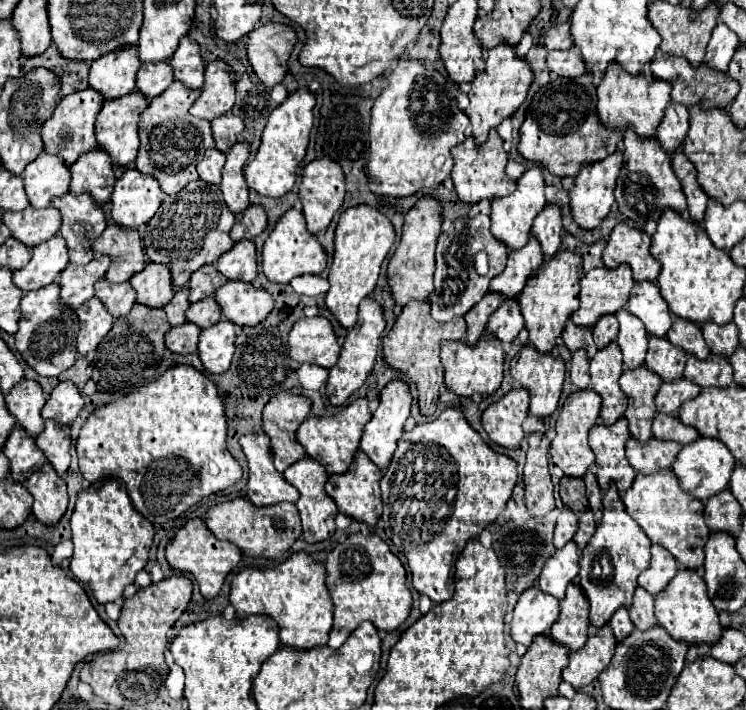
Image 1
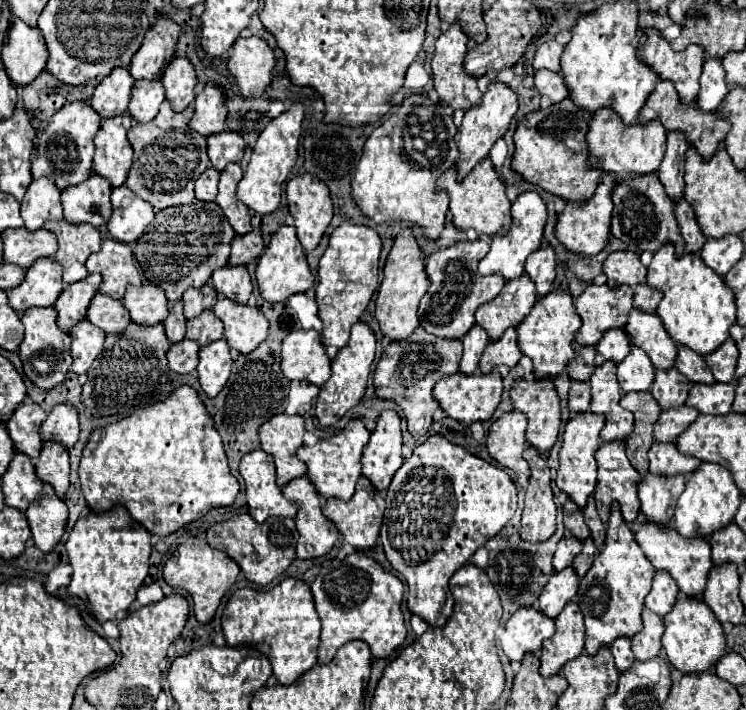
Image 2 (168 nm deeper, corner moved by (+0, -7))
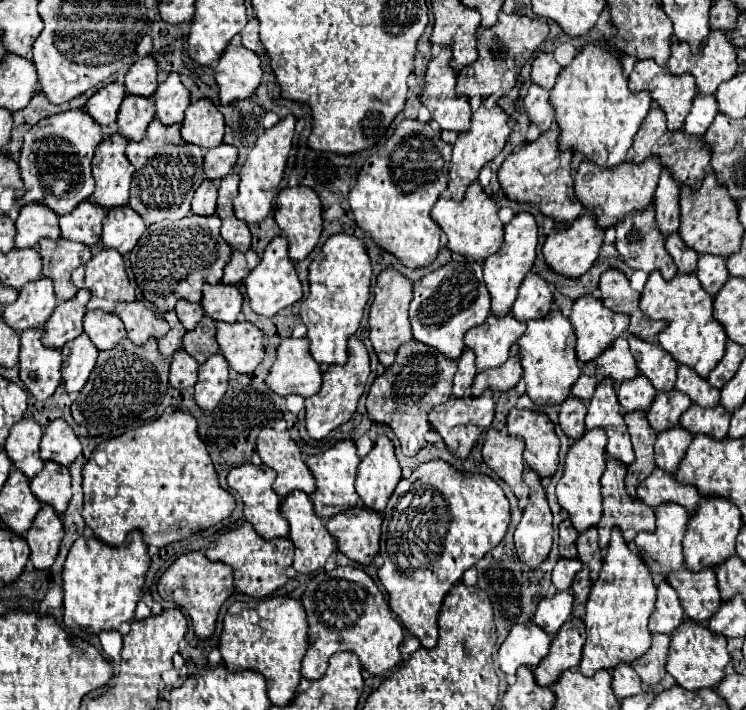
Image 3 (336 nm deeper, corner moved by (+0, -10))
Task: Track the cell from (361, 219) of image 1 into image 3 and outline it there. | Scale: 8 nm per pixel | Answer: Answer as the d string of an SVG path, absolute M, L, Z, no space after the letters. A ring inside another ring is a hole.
M333 234L317 252L309 266L309 296L299 308L301 322L307 326L309 352L319 364L347 362L347 340L357 332L369 300L371 260L363 242L355 236Z

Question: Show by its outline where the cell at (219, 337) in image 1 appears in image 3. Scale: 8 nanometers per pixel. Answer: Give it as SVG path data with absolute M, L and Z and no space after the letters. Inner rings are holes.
M215 354L205 364L199 366L199 380L195 384L193 398L201 410L213 410L223 394L227 392L227 360Z

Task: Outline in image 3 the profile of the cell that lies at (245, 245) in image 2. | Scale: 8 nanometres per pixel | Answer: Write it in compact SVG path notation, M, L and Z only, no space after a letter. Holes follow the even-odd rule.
M249 250L249 252L245 252L245 254L241 254L241 252L233 252L233 256L231 256L231 260L229 260L229 264L225 266L225 274L223 274L223 284L241 284L243 282L243 278L255 268L259 264L259 256L253 252L253 250Z

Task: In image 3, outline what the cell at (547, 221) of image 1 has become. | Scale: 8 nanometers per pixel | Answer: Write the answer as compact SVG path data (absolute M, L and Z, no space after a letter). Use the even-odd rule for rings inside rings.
M529 272L527 280L523 280L519 288L519 296L511 306L511 312L513 318L519 322L537 320L545 318L551 312L551 302L553 292L549 290L547 282L543 282L543 278L537 272Z

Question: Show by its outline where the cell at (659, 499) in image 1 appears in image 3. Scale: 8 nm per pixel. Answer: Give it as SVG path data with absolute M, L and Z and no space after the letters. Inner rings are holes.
M683 568L683 572L673 572L667 576L667 582L679 594L687 618L695 622L707 622L721 606L713 568L705 568L697 574Z

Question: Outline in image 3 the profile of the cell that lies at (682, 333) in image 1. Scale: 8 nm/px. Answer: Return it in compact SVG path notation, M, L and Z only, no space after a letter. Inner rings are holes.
M679 366L675 390L687 394L693 404L699 404L701 408L715 408L719 404L719 390L711 388L707 380L697 376L697 372L687 366Z

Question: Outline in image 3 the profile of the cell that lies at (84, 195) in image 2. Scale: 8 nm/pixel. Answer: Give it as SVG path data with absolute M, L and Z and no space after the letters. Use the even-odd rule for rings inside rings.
M91 202L79 204L79 208L75 208L75 212L59 218L61 238L75 240L75 242L81 242L81 244L93 248L99 242L101 222L103 222L105 214L107 214L105 208L99 208Z

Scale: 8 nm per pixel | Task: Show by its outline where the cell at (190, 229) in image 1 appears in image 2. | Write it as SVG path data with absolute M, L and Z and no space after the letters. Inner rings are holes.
M167 207L165 211L157 211L153 223L147 227L147 233L143 235L143 239L139 239L135 243L135 257L147 277L149 283L159 285L165 293L169 301L177 301L181 299L181 295L185 293L185 289L189 287L201 287L211 279L211 273L223 265L227 265L229 261L229 253L231 253L231 239L235 237L235 231L231 229L227 217L215 207L209 209L201 207L195 213L185 213L183 207Z

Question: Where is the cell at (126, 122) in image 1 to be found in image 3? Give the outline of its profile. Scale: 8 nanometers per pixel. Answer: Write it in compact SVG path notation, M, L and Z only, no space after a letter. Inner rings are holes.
M119 134L101 142L93 160L95 194L93 204L103 208L117 208L129 204L129 184L133 170L125 156L127 140Z

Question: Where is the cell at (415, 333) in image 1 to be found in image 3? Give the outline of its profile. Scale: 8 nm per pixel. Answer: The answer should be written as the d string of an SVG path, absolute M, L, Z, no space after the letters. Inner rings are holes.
M411 340L397 352L393 366L373 382L367 394L367 414L373 422L387 424L395 432L405 456L415 456L423 448L425 434L431 430L427 414L451 398L455 368L455 360L447 360L433 348Z

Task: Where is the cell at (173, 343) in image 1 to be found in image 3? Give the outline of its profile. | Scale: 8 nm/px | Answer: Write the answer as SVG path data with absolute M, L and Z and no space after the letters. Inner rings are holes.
M183 350L175 352L173 360L171 360L171 374L169 374L169 384L173 388L193 388L197 382L197 360L189 354L185 354Z

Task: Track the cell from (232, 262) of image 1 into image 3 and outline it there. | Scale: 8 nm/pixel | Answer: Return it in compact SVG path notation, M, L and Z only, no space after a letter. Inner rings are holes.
M205 284L203 286L203 312L211 316L215 322L237 322L237 316L241 312L243 296L237 286L227 284Z

